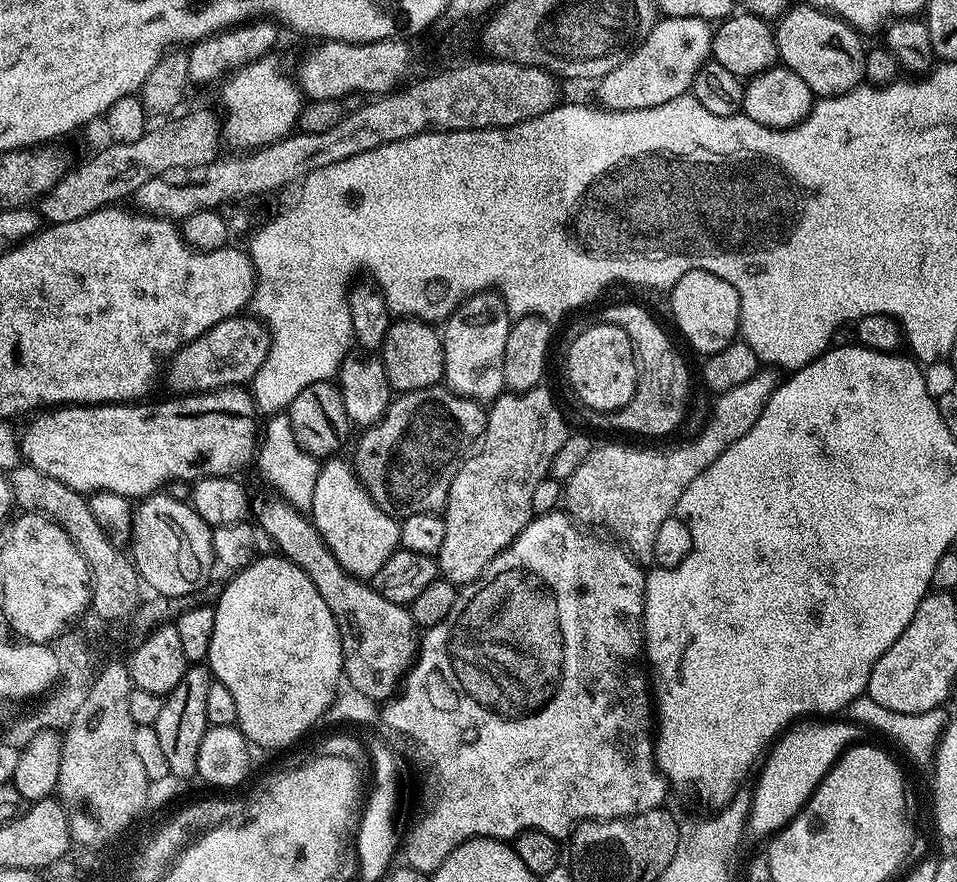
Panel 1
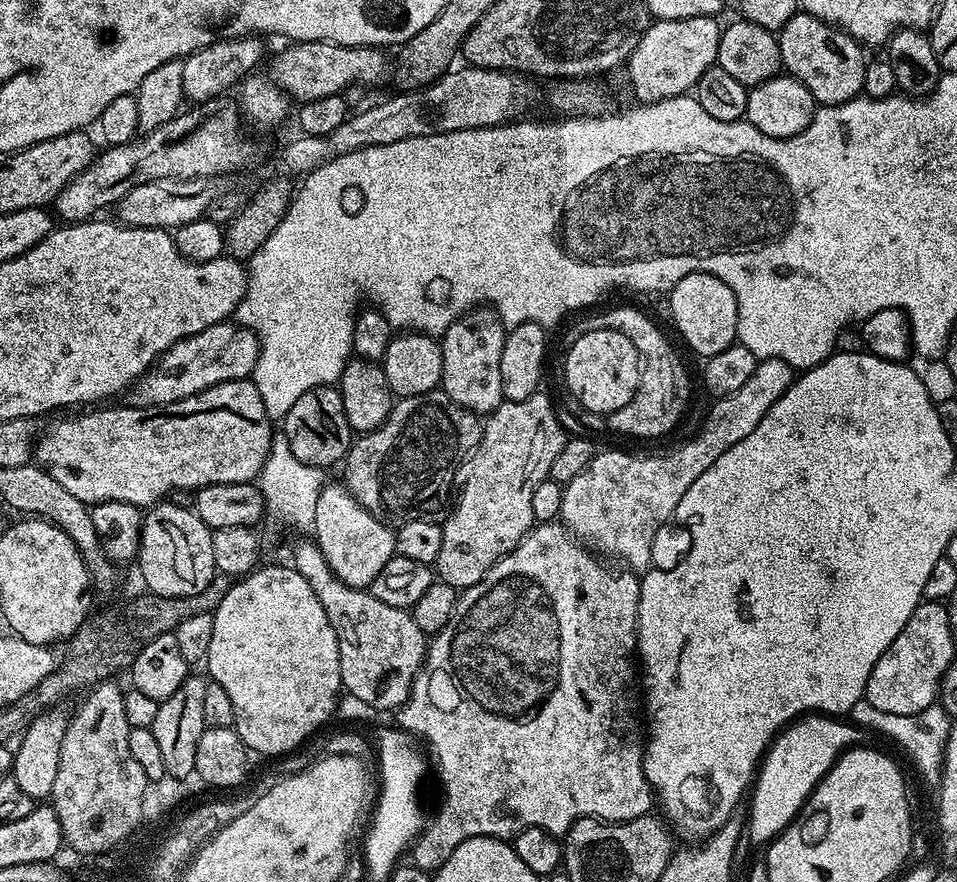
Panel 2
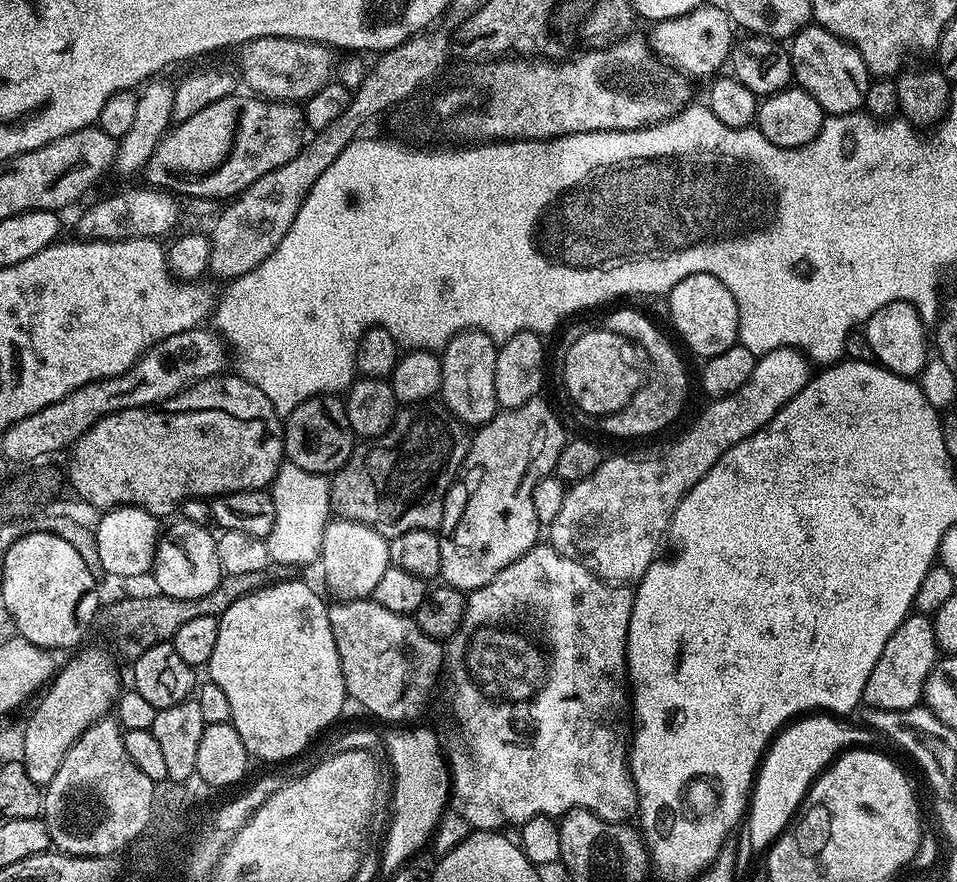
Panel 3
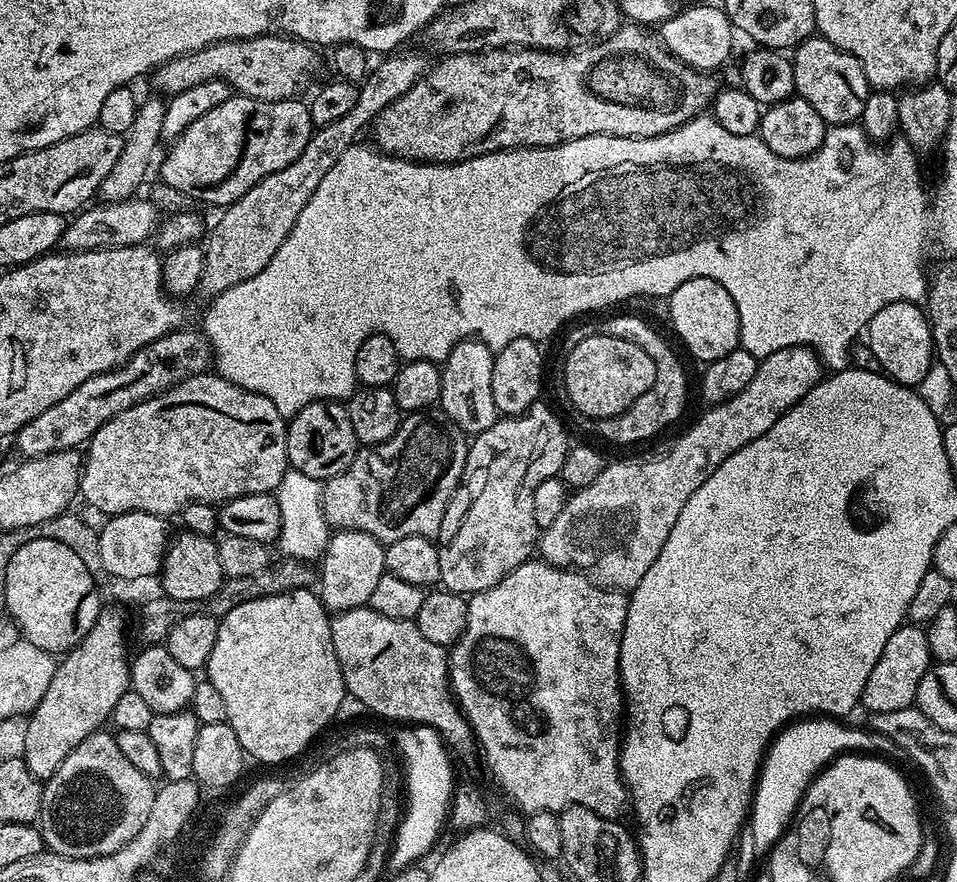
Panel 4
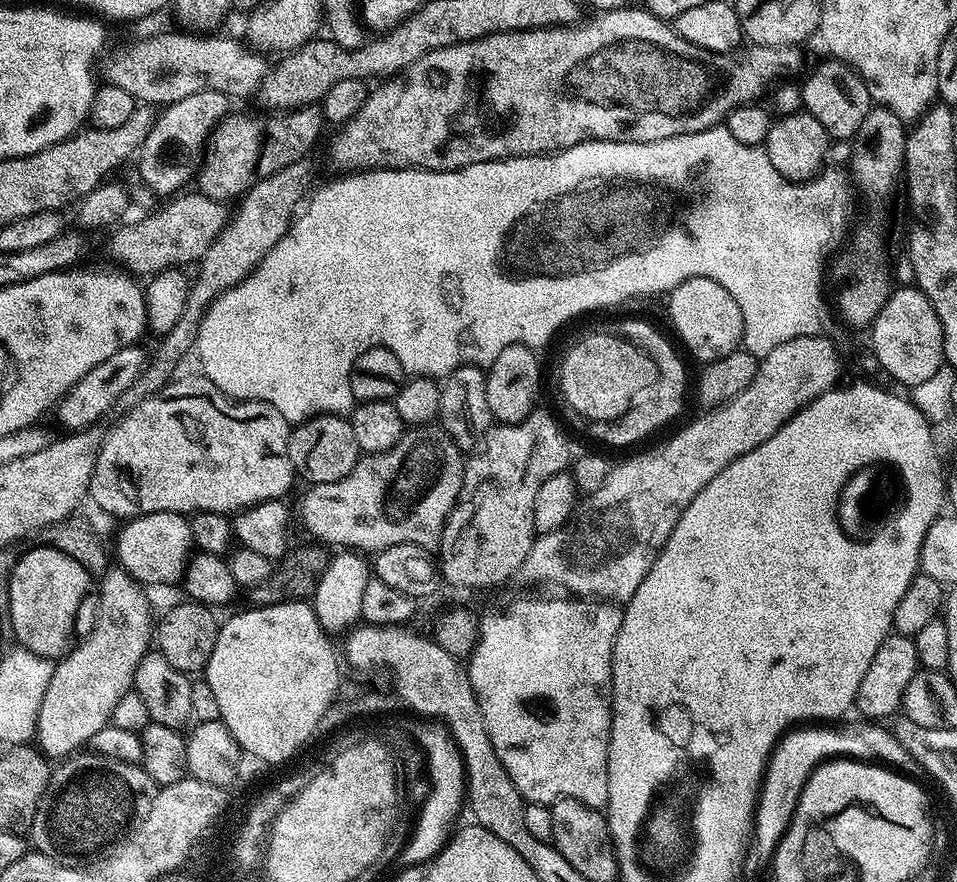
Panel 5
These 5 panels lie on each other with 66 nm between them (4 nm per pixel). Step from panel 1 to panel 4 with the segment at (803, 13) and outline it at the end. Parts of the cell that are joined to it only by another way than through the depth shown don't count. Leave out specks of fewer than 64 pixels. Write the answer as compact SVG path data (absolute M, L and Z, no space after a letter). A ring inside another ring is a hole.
M813 34L796 45L790 59L793 66L795 95L810 102L814 110L818 110L825 125L855 124L863 117L864 102L870 95L870 88L864 79L864 71L858 58L843 52L826 37Z

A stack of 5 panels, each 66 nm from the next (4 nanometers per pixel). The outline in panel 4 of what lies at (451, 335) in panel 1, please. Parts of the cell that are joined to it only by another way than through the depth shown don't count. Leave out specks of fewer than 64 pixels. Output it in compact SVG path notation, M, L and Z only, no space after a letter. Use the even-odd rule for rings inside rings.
M475 338L462 340L453 346L448 359L443 361L438 408L465 434L485 432L498 419L492 398L492 363L491 350Z

